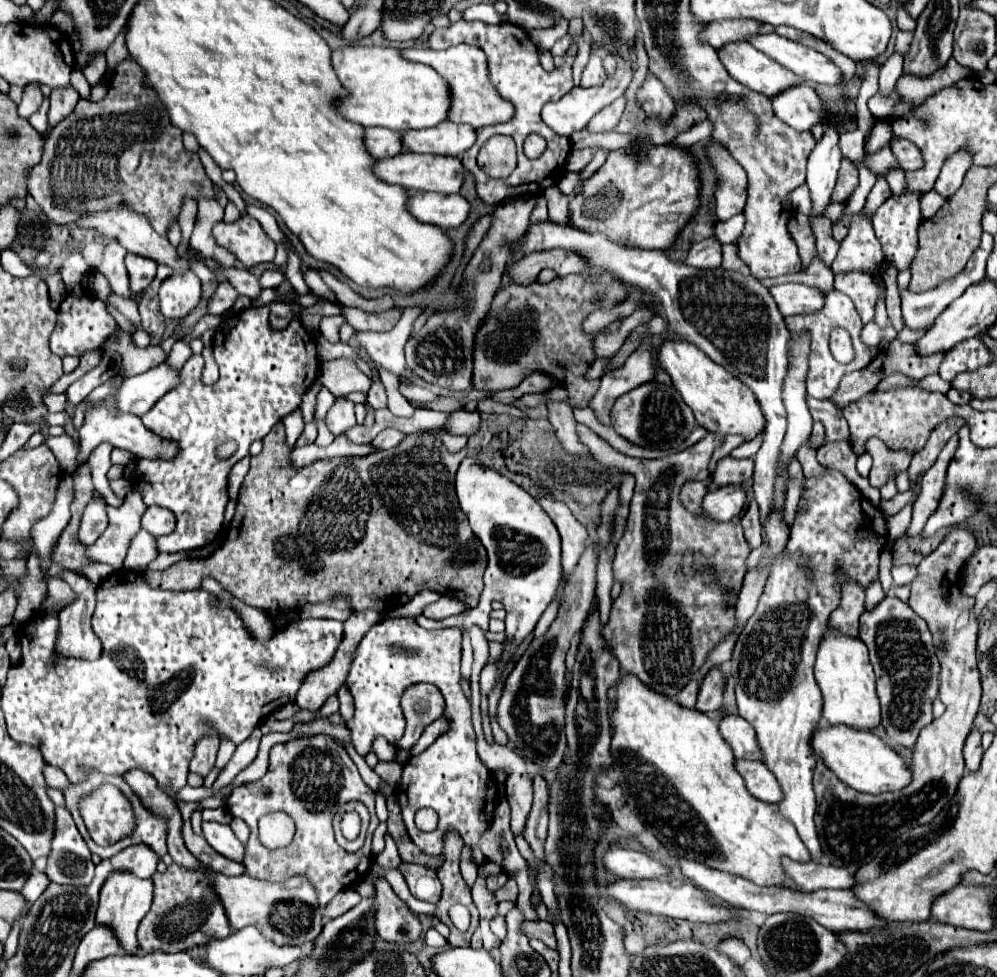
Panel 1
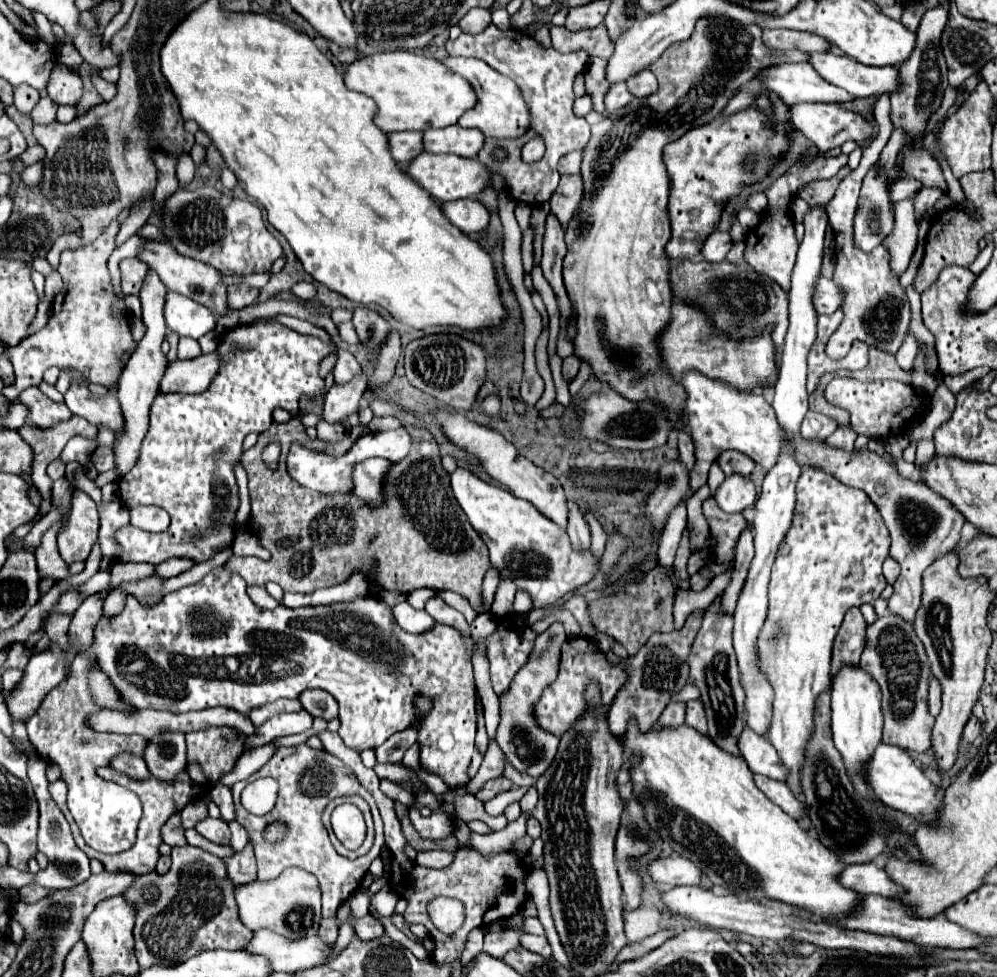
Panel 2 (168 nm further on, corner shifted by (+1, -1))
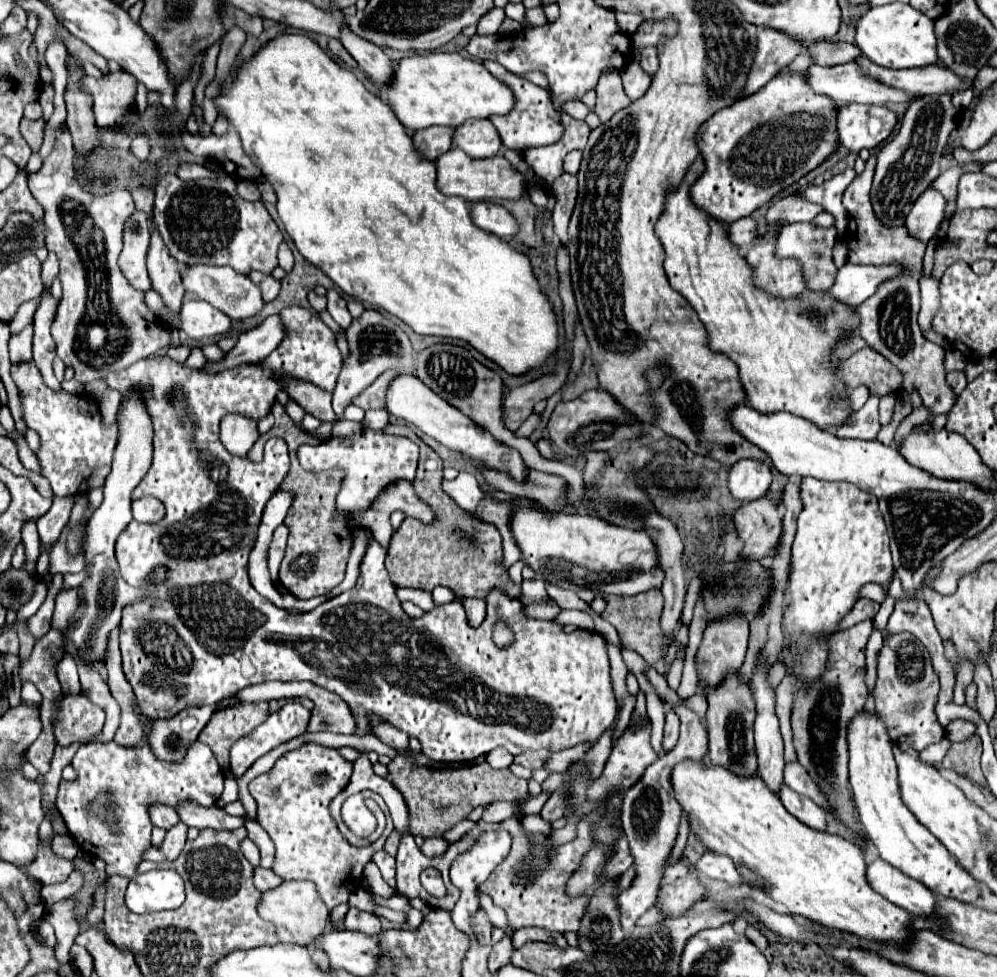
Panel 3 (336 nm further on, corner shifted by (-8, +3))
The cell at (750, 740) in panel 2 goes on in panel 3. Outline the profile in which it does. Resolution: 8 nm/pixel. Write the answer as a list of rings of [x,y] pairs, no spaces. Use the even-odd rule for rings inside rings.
[[[791,761],[791,763],[785,763],[785,769],[783,769],[783,781],[797,793],[813,799],[819,807],[823,809],[829,809],[825,797],[821,795],[819,787],[813,783],[813,779],[809,779],[809,773],[801,767],[799,761]]]

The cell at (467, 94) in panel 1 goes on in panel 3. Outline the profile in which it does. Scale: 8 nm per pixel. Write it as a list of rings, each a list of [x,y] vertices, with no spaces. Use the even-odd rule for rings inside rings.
[[[483,61],[483,65],[491,75],[501,79],[513,91],[513,95],[517,95],[517,103],[513,105],[513,111],[509,111],[509,115],[491,115],[489,117],[489,121],[499,131],[499,137],[501,137],[503,145],[507,149],[523,151],[527,147],[541,147],[541,145],[555,143],[563,133],[563,125],[559,121],[559,113],[555,111],[555,107],[551,103],[549,93],[543,87],[537,87],[535,83],[529,83],[527,79],[507,71],[497,61]]]

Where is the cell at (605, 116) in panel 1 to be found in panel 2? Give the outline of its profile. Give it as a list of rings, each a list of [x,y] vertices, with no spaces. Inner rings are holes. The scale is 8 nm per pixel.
[[[614,83],[614,85],[610,87],[606,99],[604,99],[604,103],[606,103],[606,113],[612,113],[612,111],[616,111],[616,109],[622,109],[630,99],[632,99],[632,93],[628,91],[626,83]]]

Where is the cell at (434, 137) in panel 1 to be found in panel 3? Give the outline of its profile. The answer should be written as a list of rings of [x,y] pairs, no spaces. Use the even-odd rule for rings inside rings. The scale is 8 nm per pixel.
[[[469,119],[455,129],[453,147],[463,149],[473,159],[485,159],[499,153],[501,137],[489,119]]]

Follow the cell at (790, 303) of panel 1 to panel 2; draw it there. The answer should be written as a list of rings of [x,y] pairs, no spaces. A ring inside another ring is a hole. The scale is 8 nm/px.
[[[820,277],[820,283],[816,285],[816,295],[814,295],[816,313],[838,311],[842,303],[844,303],[844,291],[840,289],[840,285],[834,283],[832,279]]]

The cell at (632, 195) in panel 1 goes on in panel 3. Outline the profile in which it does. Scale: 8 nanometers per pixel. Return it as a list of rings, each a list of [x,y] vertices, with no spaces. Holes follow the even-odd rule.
[[[781,71],[765,87],[761,87],[761,91],[747,95],[747,99],[739,99],[731,107],[717,111],[717,115],[707,119],[697,131],[697,149],[703,157],[705,171],[691,185],[689,195],[693,203],[725,225],[731,225],[733,221],[751,215],[773,195],[787,189],[805,173],[823,163],[837,147],[837,127],[833,119],[835,109],[837,103],[825,95],[813,93],[805,85],[801,73]]]

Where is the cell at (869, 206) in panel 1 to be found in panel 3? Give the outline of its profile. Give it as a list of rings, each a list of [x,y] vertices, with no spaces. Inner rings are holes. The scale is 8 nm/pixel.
[[[971,163],[969,167],[959,167],[959,165],[955,165],[955,167],[943,171],[943,173],[931,183],[931,187],[937,189],[947,201],[953,201],[953,199],[957,197],[959,175],[965,173],[965,171],[981,171],[981,165],[977,165],[977,163]]]

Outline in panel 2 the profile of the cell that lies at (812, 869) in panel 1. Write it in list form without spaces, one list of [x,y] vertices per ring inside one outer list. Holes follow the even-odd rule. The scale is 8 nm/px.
[[[870,861],[870,863],[862,863],[862,865],[848,865],[842,875],[840,875],[840,883],[844,887],[850,887],[852,891],[860,893],[860,895],[882,895],[882,897],[896,897],[902,895],[906,889],[896,885],[882,867],[878,867],[878,863]]]

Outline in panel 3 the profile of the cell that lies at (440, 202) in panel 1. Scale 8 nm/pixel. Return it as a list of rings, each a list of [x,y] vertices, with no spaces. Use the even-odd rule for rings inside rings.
[[[479,201],[471,205],[471,219],[479,229],[485,229],[505,241],[509,241],[517,233],[517,223],[511,213],[497,203]]]

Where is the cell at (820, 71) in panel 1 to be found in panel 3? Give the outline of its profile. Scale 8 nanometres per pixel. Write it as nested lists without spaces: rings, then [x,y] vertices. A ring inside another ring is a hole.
[[[865,55],[857,59],[861,63],[861,71],[871,79],[881,79],[887,87],[897,87],[901,91],[909,91],[913,95],[935,95],[935,93],[955,93],[957,89],[965,89],[971,83],[959,79],[951,69],[933,65],[933,67],[917,67],[909,71],[889,71],[885,67],[877,67],[869,63]]]

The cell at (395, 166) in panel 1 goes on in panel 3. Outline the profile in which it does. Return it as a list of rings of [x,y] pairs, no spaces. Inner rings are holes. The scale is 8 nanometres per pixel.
[[[449,149],[437,161],[437,189],[445,195],[457,195],[467,201],[489,201],[489,199],[517,199],[525,193],[523,177],[511,167],[503,155],[489,159],[471,159],[461,149]]]

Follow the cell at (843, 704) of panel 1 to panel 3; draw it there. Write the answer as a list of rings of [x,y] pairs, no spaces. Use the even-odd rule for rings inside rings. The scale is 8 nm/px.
[[[865,709],[859,711],[849,721],[847,743],[849,781],[853,787],[859,819],[865,825],[869,839],[879,849],[881,859],[905,871],[905,875],[925,883],[933,893],[953,897],[965,903],[975,903],[979,899],[975,879],[957,863],[957,859],[953,859],[953,855],[949,855],[949,851],[945,851],[945,845],[935,835],[929,835],[927,827],[921,827],[921,823],[913,819],[913,813],[901,801],[897,765],[893,759],[893,743],[887,735],[885,721],[877,713],[869,713]]]

